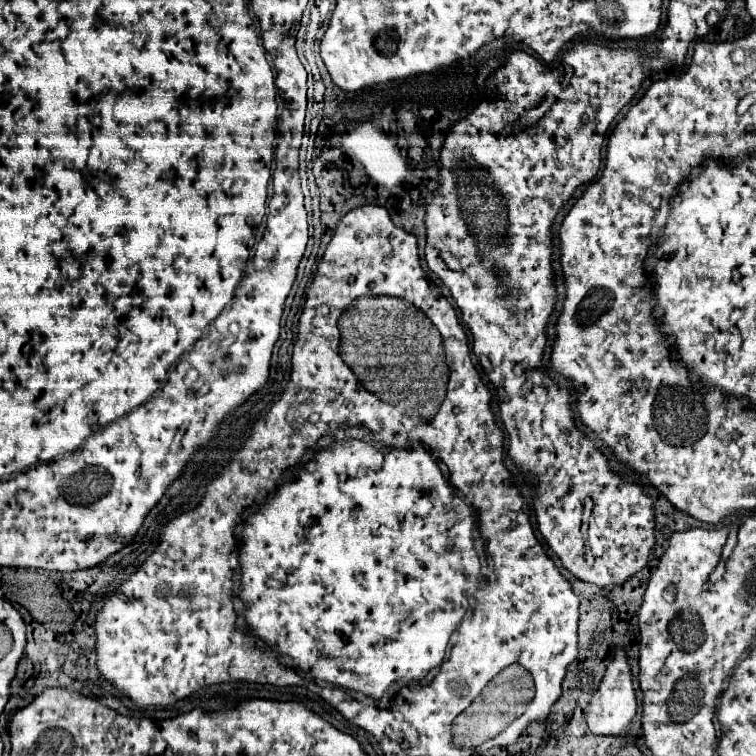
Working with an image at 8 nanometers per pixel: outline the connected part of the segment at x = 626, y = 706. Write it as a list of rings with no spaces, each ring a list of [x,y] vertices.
[[[617,649],[613,655],[611,665],[605,671],[605,677],[597,689],[597,693],[593,695],[591,703],[589,703],[589,713],[587,713],[587,723],[589,729],[595,735],[619,735],[619,737],[627,737],[629,731],[629,723],[637,713],[637,699],[635,699],[635,689],[633,689],[633,681],[631,681],[631,671],[629,671],[629,663],[627,663],[627,655]]]

